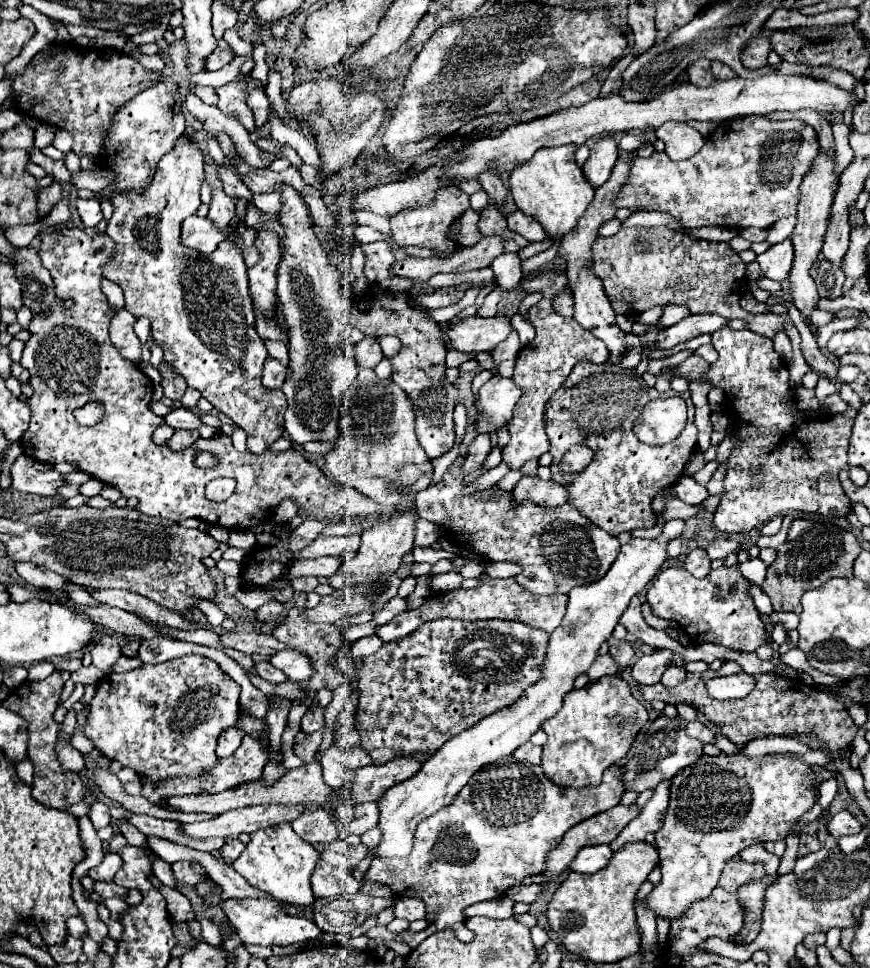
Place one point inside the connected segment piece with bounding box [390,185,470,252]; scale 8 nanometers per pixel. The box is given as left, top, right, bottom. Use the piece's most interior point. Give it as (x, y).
(428, 227)

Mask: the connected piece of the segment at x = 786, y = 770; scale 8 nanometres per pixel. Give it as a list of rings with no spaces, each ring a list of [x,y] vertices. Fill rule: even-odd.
[[[740,754],[736,756],[704,756],[694,766],[684,768],[678,776],[672,778],[670,788],[670,806],[664,818],[662,828],[656,832],[656,846],[660,850],[660,868],[662,880],[648,896],[648,906],[658,914],[670,920],[684,914],[692,902],[706,898],[720,880],[724,864],[736,856],[742,848],[758,842],[784,840],[788,830],[806,814],[814,802],[814,790],[818,784],[812,780],[808,764],[794,760],[790,756],[778,756],[772,764],[754,762]]]

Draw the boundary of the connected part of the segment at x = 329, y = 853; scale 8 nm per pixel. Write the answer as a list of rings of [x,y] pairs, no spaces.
[[[344,840],[324,844],[320,860],[312,870],[310,884],[316,898],[328,898],[338,894],[354,894],[360,890],[360,882],[352,876],[352,870],[368,854],[364,844],[352,846]]]

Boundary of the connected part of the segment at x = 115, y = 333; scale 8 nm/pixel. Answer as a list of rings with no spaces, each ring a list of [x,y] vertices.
[[[118,310],[110,324],[110,342],[120,350],[120,354],[132,362],[140,360],[140,340],[134,334],[134,316],[128,310]]]

